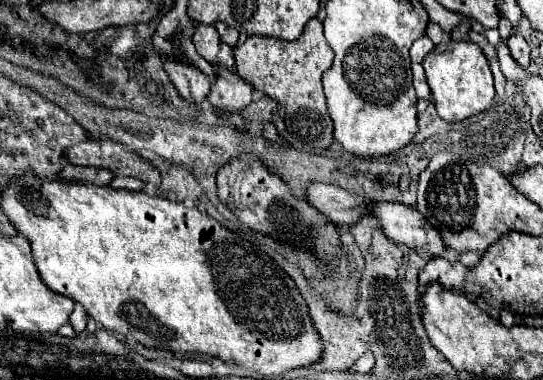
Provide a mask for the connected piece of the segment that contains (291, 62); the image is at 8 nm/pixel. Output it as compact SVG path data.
M318 18L308 22L302 36L292 42L266 36L248 36L244 44L234 48L234 58L242 80L248 80L256 90L284 106L286 130L294 140L316 150L324 150L332 144L332 120L322 92L322 72L332 66L334 52L324 40L324 26Z

